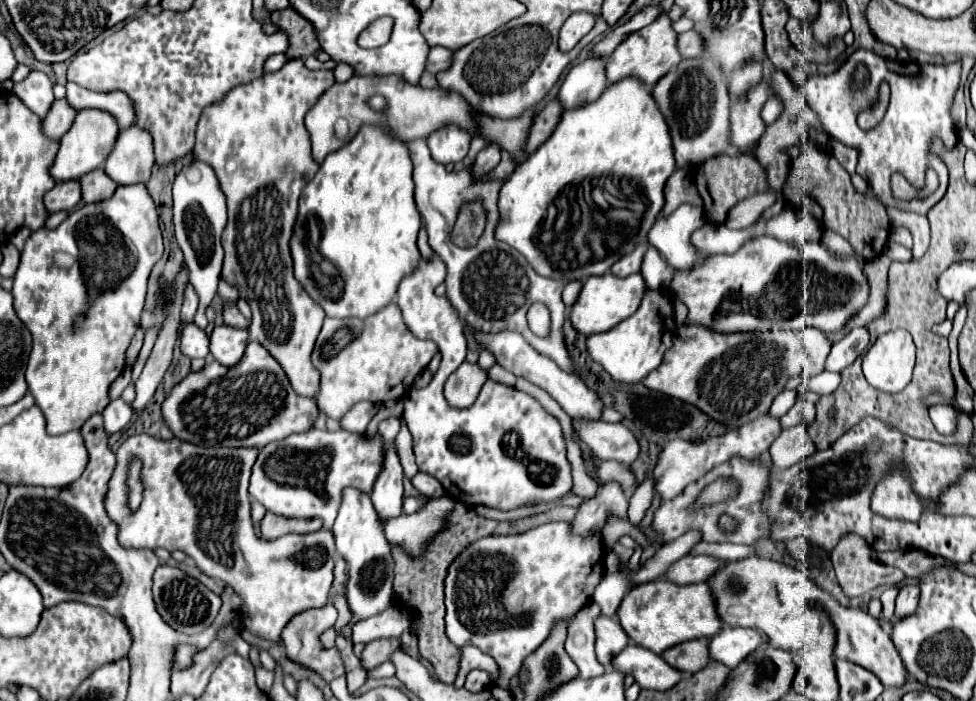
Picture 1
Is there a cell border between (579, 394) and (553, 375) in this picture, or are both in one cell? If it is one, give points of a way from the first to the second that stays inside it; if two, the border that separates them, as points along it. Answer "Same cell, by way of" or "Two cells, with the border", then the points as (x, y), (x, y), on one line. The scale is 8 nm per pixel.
Same cell, by way of (565, 383)

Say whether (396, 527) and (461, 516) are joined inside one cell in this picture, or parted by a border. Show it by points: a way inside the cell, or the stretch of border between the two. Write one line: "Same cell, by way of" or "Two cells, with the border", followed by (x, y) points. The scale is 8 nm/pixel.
Two cells, with the border (424, 551), (429, 540), (435, 538), (447, 526), (446, 518), (448, 513), (454, 510), (455, 502)

